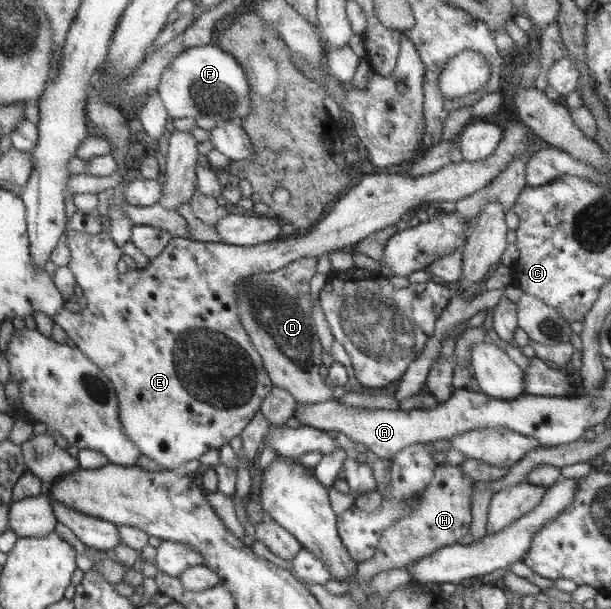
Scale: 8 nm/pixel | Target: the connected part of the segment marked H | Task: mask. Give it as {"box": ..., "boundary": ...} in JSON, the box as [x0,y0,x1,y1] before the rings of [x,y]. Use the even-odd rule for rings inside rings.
{"box":[353,464,473,584],"boundary":[[[438,464],[431,483],[421,492],[417,507],[405,518],[381,532],[378,550],[372,558],[358,563],[353,582],[365,584],[384,570],[411,565],[439,548],[460,543],[473,523],[473,478],[458,465]]]}

